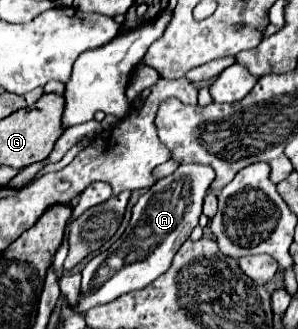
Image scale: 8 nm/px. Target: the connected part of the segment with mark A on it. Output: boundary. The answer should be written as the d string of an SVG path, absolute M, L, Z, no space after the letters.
M180 165L172 175L154 183L132 207L128 229L118 245L106 253L94 255L82 271L82 301L80 311L88 311L96 303L110 303L116 297L144 289L158 279L172 263L180 245L198 225L202 199L214 179L214 169L208 165Z

